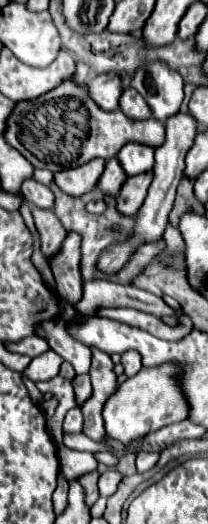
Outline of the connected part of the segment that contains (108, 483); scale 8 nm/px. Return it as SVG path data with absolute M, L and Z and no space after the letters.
M108 470L100 476L98 488L100 488L100 496L112 496L118 490L118 484L122 482L122 474L118 470Z

